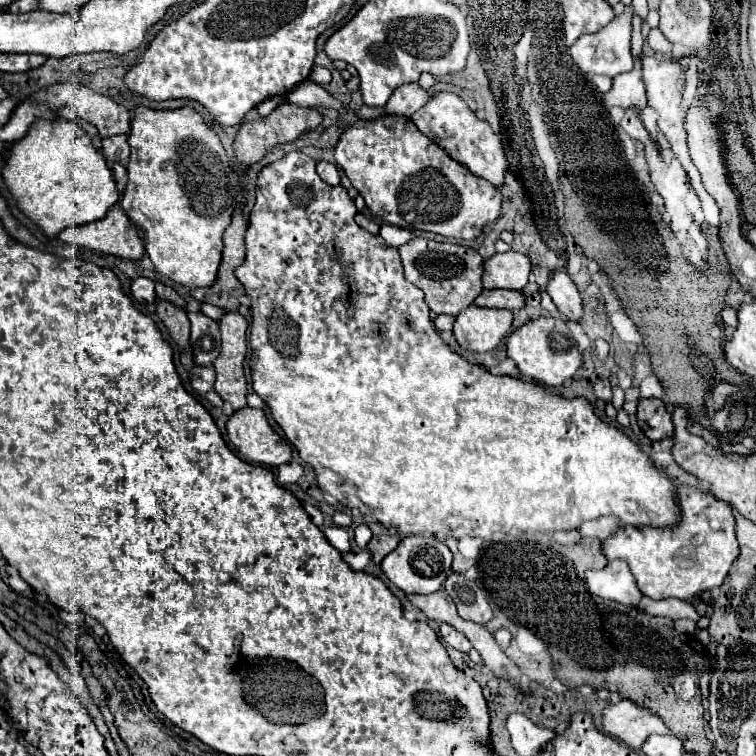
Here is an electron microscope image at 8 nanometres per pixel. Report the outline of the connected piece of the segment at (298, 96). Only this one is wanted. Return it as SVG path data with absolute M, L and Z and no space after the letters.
M305 80L303 86L295 88L291 94L287 94L287 102L301 106L301 108L341 108L341 102L333 98L327 90L323 90L319 84Z

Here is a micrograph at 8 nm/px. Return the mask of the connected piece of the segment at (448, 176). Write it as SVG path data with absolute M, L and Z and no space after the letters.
M405 116L357 120L341 134L335 164L359 190L371 216L391 226L433 232L451 240L475 240L501 212L501 192L455 162Z

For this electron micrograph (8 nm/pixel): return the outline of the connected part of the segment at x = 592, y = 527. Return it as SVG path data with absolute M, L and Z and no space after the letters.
M597 518L597 520L589 520L589 522L583 522L579 532L581 536L598 538L609 538L613 532L617 530L617 520L615 518Z

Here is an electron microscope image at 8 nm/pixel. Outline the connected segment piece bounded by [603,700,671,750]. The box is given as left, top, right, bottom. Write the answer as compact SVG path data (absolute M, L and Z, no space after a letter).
M621 700L619 704L609 706L603 712L603 728L633 750L639 750L651 734L671 734L657 714L643 710L643 706L637 706L631 700Z

